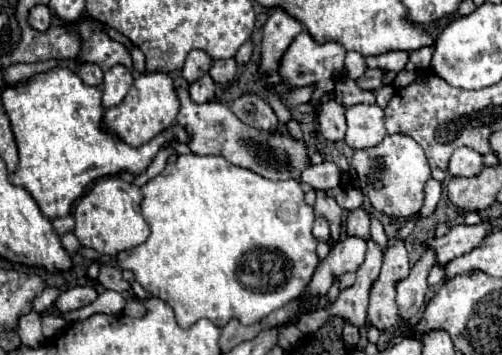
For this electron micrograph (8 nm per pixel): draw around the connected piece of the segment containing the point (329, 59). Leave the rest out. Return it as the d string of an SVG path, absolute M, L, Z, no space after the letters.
M305 30L293 40L293 44L289 46L289 50L285 52L281 66L279 66L279 74L285 78L285 84L289 88L293 86L307 86L307 84L317 84L315 92L313 92L313 100L319 100L327 90L333 90L335 82L333 82L333 74L343 70L343 58L345 58L347 50L337 44L337 42L327 42L327 44L317 44Z

